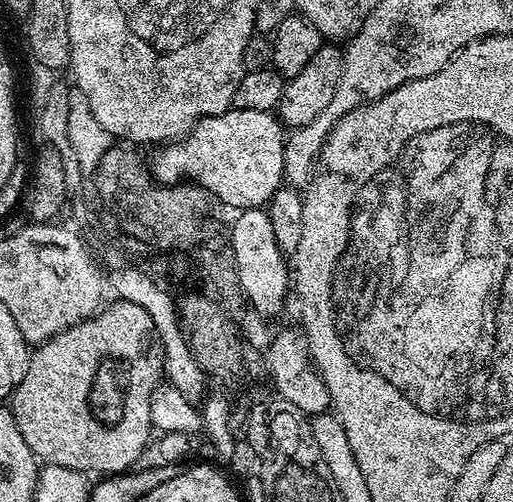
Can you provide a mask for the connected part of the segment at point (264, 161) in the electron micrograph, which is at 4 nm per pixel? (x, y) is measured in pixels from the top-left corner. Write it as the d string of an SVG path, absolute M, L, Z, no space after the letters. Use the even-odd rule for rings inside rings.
M230 109L224 114L203 118L182 140L161 145L150 158L152 177L165 186L174 186L187 180L212 194L220 202L233 206L233 211L254 210L267 207L276 190L281 189L284 177L285 127L275 113Z

